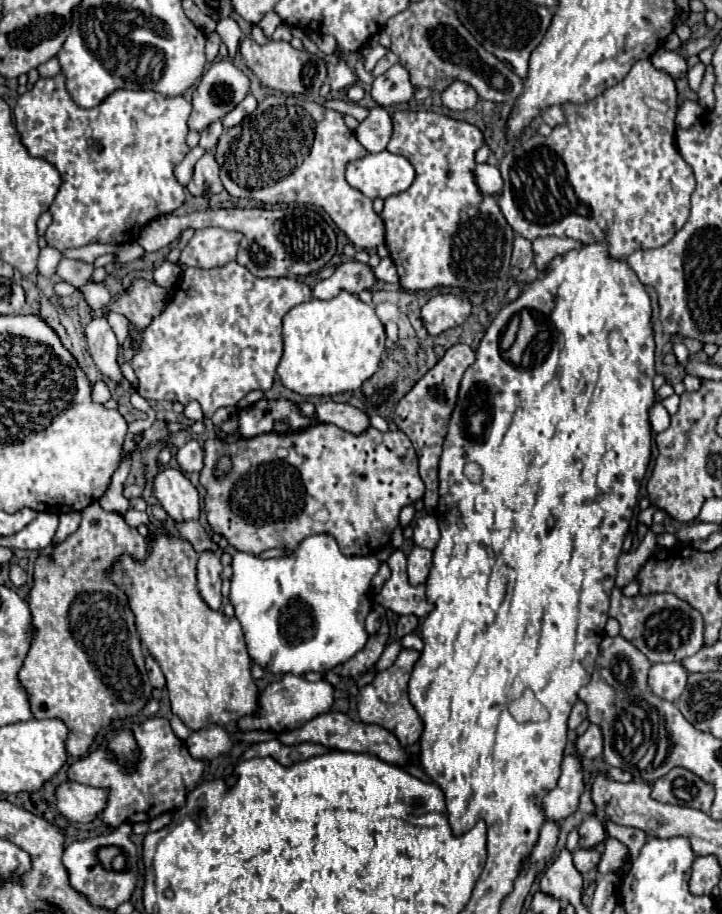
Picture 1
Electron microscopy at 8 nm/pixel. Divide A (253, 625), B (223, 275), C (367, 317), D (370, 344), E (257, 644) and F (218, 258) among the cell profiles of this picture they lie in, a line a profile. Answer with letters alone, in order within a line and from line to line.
A E
B
C D
F

